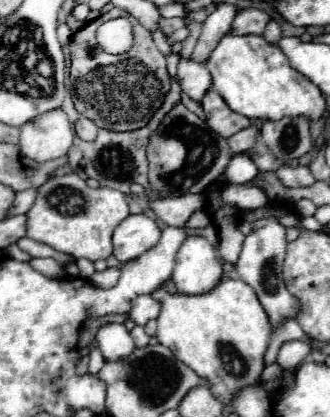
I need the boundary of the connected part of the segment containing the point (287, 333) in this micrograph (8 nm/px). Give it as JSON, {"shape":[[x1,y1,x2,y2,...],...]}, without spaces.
{"shape":[[286,319,286,321,282,321,282,323,276,327,276,331,272,333,272,341,270,341,268,351,266,351,266,365,274,363,278,351,280,351,280,347,282,347,282,343,292,341,292,339,302,339,302,341,312,343,312,341,308,339,308,335,302,331,302,327,300,327,294,319]]}

